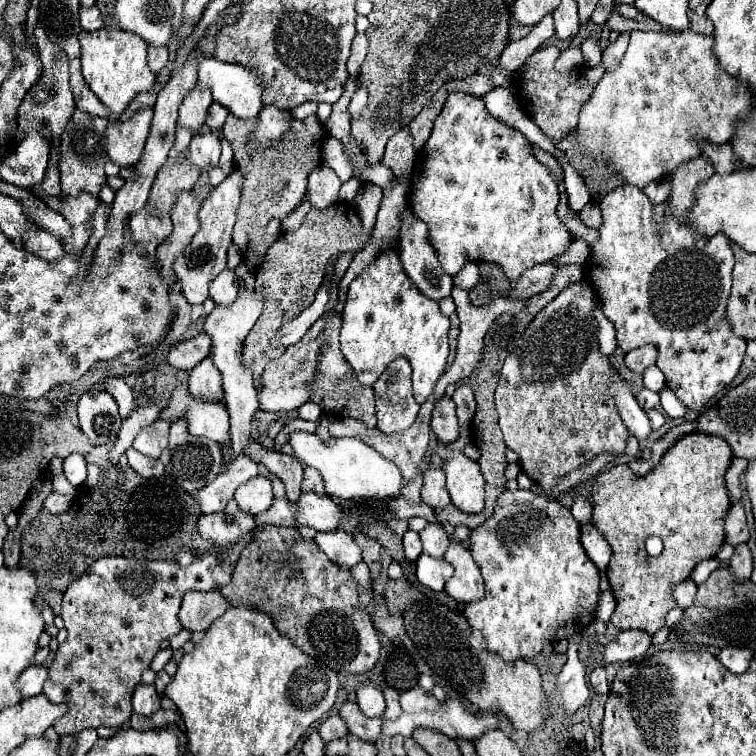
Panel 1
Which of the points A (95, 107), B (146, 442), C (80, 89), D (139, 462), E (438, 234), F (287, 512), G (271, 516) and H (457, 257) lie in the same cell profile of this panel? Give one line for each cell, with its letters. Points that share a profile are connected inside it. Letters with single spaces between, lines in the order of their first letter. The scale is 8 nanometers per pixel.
A C
B
D
E H
F G

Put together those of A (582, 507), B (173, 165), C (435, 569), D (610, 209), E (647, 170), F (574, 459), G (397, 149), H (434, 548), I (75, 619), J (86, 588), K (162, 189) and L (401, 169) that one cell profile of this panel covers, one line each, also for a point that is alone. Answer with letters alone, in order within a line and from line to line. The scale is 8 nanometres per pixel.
A
B K
C
D
E
F
G L
H
I J

